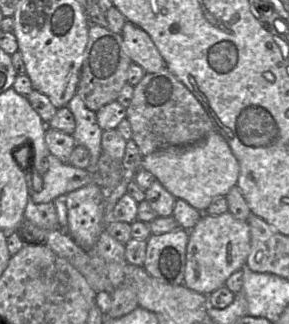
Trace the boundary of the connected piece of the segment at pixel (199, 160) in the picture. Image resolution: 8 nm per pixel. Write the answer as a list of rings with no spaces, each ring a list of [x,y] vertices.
[[[217,131],[187,146],[171,146],[143,157],[141,168],[152,173],[175,198],[182,199],[202,213],[219,197],[236,185],[240,166],[227,141]]]

